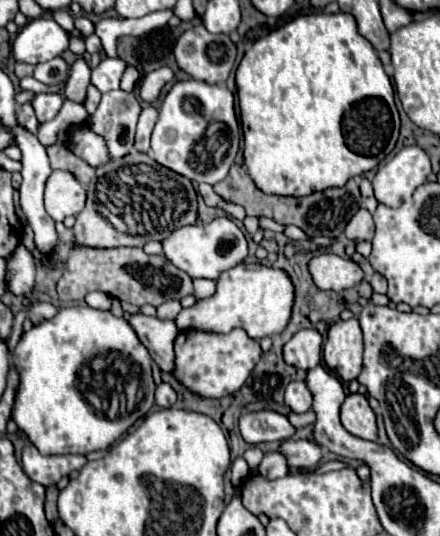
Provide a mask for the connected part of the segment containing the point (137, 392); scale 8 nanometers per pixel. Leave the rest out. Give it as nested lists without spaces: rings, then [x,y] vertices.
[[[64,307],[56,317],[34,325],[22,335],[12,353],[12,361],[20,373],[20,385],[12,419],[28,435],[42,455],[66,455],[108,449],[122,433],[142,419],[154,405],[154,379],[150,369],[150,353],[138,341],[128,321],[114,317],[110,311],[92,307]]]

